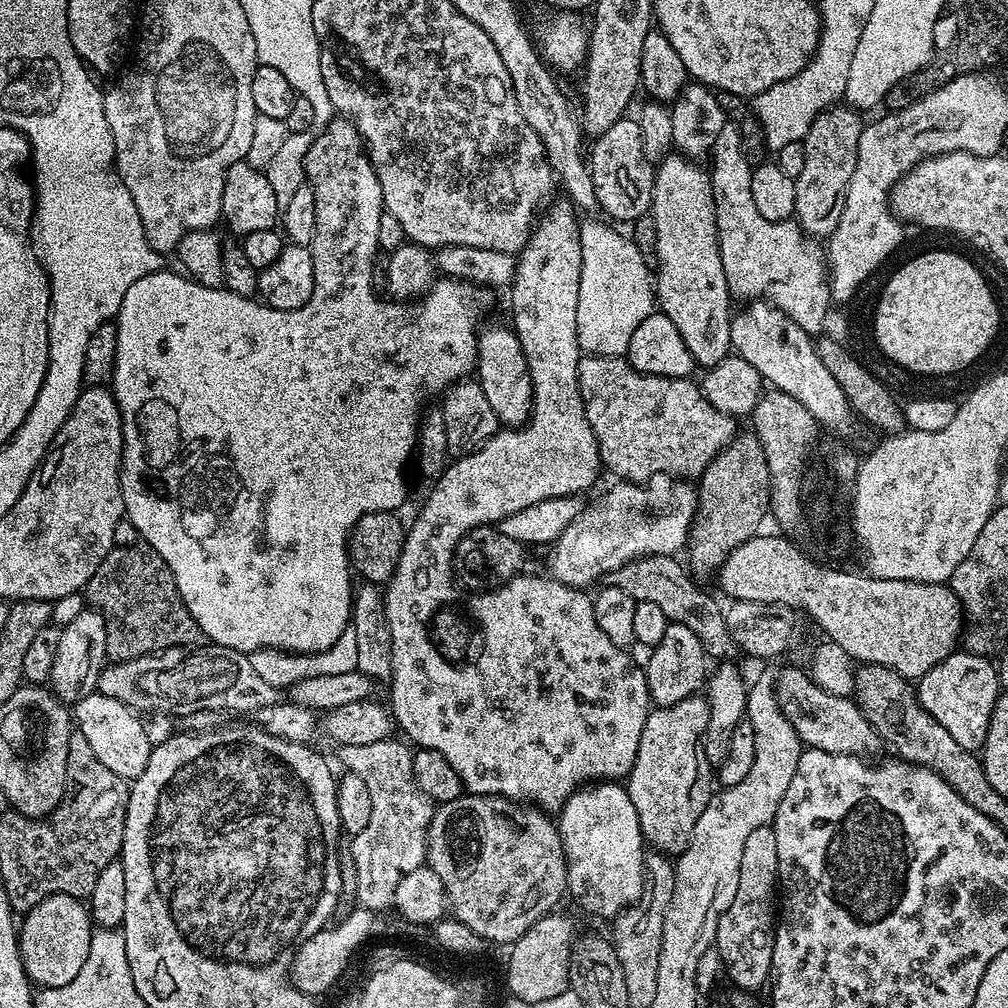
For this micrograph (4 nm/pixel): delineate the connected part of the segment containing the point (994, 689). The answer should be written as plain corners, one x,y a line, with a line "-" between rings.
956,650
921,677
917,681
916,689
921,706
930,712
940,725
946,727
950,736
960,746
968,751
975,752
981,751
985,747
993,710
1002,694
999,669
989,657
974,655
967,650

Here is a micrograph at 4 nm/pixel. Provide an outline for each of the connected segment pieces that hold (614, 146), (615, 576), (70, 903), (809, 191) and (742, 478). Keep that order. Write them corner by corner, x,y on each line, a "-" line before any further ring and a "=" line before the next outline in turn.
623,118
614,122
605,133
595,137
591,141
592,156
590,152
590,167
594,178
594,194
599,211
605,217
616,220
636,220
639,216
647,217
652,207
652,191
654,190
654,178
656,173
654,165
646,158
642,151
642,130
635,119
=
640,556
608,573
606,580
611,587
626,590
626,594
633,596
636,601
654,602
671,623
688,627
697,636
698,642
702,642
709,657
731,657
728,655
735,653
737,646
726,626
725,609
720,609
719,602
696,585
699,583
690,575
689,569
678,561
676,556
=
54,894
38,902
38,906
31,908
23,920
24,925
21,923
18,928
20,961
29,981
40,988
57,988
66,986
66,982
74,982
78,970
82,970
82,966
86,963
86,954
90,954
90,938
94,931
94,921
85,901
66,894
=
833,106
820,112
804,135
805,162
796,181
796,214
805,233
812,238
831,237
838,218
846,206
850,178
854,178
858,158
858,138
862,127
861,113
851,106
=
741,431
708,463
708,469
699,477
698,507
696,517
692,519
692,528
688,531
686,545
686,553
688,552
686,564
691,575
696,578
715,577
720,567
726,562
727,556
747,540
754,539
763,529
760,527
764,524
764,515
766,517
769,515
771,502
770,470
766,466
766,454
762,450
762,442
758,440
755,432

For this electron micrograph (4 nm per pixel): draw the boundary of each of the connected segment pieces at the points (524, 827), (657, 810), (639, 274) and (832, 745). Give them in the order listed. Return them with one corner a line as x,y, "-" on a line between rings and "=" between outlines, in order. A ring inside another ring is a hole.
462,794
462,795
460,795
460,797
459,797
459,798
457,798
457,799
456,799
456,800
451,800
451,801
450,801
450,802
446,802
446,803
445,803
445,804
441,804
441,805
439,805
439,807
437,807
437,808
436,808
436,809
435,809
435,811
433,811
433,813
432,813
432,821
431,821
431,822
430,822
430,826
429,826
429,827
428,827
428,854
427,854
427,857
426,857
426,864
427,864
427,867
430,867
430,868
432,868
432,869
433,869
433,870
434,870
434,874
438,874
438,878
442,878
442,886
443,886
443,887
444,887
444,893
446,893
446,894
447,894
447,896
448,896
448,902
447,902
447,907
448,907
448,908
449,908
449,909
450,909
450,912
451,912
451,915
452,915
452,916
453,916
453,917
454,917
454,919
456,919
456,920
457,920
457,922
459,922
459,923
460,923
460,924
465,924
465,925
466,925
466,926
470,926
470,930
474,930
474,934
478,934
478,935
479,935
479,936
480,936
480,937
481,937
481,938
483,938
483,940
485,940
485,941
486,941
486,942
491,942
491,943
492,943
492,940
493,940
493,942
494,942
494,943
496,943
496,944
505,944
505,946
511,946
511,945
513,945
513,944
515,944
515,943
516,943
516,940
517,940
517,939
518,939
518,938
522,938
522,934
526,934
526,930
530,930
530,926
534,926
534,922
538,922
538,921
539,921
539,920
541,920
541,918
543,918
543,916
546,916
546,915
549,915
549,913
551,913
551,912
552,912
552,911
553,911
553,909
555,909
555,908
556,908
556,907
557,907
557,905
559,905
559,904
556,904
556,903
558,903
558,902
559,902
559,900
560,900
560,895
562,895
562,894
563,894
563,895
565,895
565,893
567,893
567,892
568,892
568,863
567,863
567,862
566,862
566,858
565,858
565,857
564,857
564,837
563,837
563,836
561,836
561,835
560,835
560,829
559,829
559,827
557,827
557,825
556,825
556,824
555,824
555,823
554,823
554,820
553,820
553,817
552,817
552,816
551,816
551,815
549,815
549,813
547,813
547,812
545,812
545,811
543,811
543,810
541,810
541,809
540,809
540,808
539,808
539,807
536,807
536,806
520,806
520,807
517,807
517,805
516,805
516,804
515,804
515,803
513,803
513,801
510,801
510,800
508,800
508,799
506,799
506,797
505,797
505,796
474,796
474,795
471,795
471,794
-
515,812
516,812
516,828
515,828
515,826
514,826
514,825
512,825
512,820
511,820
511,818
510,818
510,817
508,817
508,816
512,816
512,815
514,815
514,814
515,814
=
703,695
691,696
669,708
653,707
642,730
642,742
638,746
636,761
626,777
628,797
630,802
634,802
641,834
655,851
663,852
672,858
679,857
680,853
688,849
694,834
694,826
698,826
698,818
702,818
702,810
706,810
710,799
710,791
708,792
710,766
704,753
706,729
708,729
708,702
=
603,219
580,220
582,274
578,286
578,342
581,353
623,357
634,330
654,310
654,276
640,248
=
788,668
781,676
775,677
775,682
778,706
782,714
786,714
790,726
794,726
801,745
864,758
869,755
867,752
882,744
881,737
864,717
855,699
823,692
805,669
803,672
800,668

